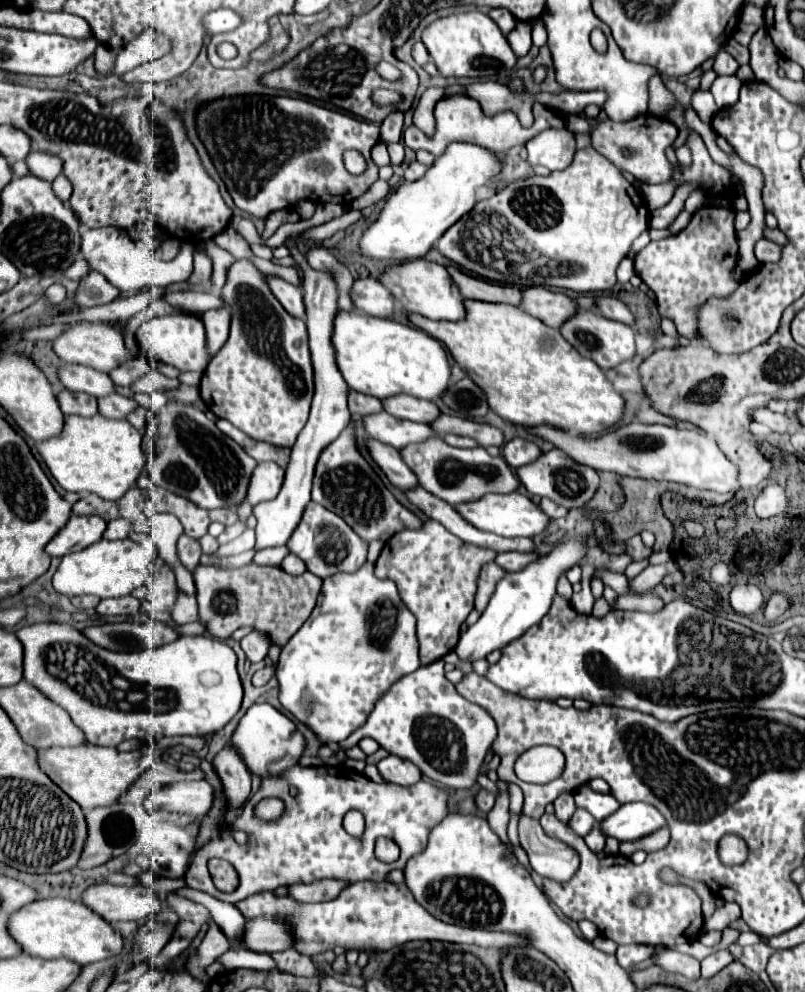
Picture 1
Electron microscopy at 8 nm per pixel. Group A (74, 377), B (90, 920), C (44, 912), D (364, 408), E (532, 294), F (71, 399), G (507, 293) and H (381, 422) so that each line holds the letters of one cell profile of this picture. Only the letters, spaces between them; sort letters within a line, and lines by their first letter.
A
B C
D
E
F
G
H

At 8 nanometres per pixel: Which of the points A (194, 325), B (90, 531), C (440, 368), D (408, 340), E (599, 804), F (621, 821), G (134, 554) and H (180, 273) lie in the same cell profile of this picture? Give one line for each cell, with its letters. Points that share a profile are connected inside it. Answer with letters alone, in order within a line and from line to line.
A
B
C D
E
F
G
H

